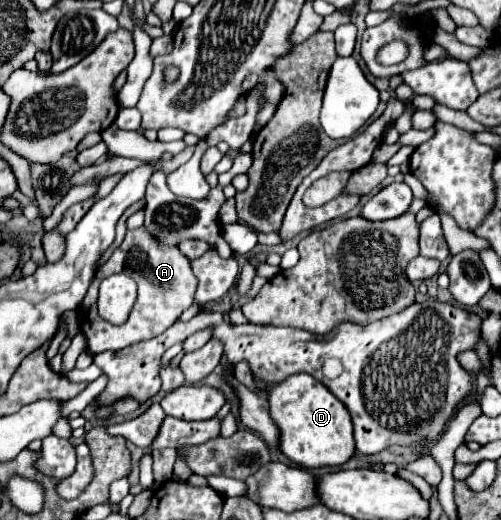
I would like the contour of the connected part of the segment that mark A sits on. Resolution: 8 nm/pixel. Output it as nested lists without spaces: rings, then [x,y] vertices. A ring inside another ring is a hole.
[[[137,228],[127,232],[123,244],[111,254],[111,258],[97,270],[83,302],[77,312],[77,320],[81,326],[81,332],[87,340],[87,350],[95,356],[105,350],[123,350],[127,346],[139,344],[143,340],[159,336],[163,330],[167,330],[171,324],[177,322],[177,318],[193,304],[193,296],[197,290],[197,278],[191,274],[189,260],[179,252],[179,248],[161,248],[147,238],[147,230]],[[111,274],[127,274],[137,282],[139,298],[135,302],[135,308],[131,310],[131,316],[125,324],[115,326],[107,320],[103,320],[97,312],[97,290],[101,280],[105,280]]]

